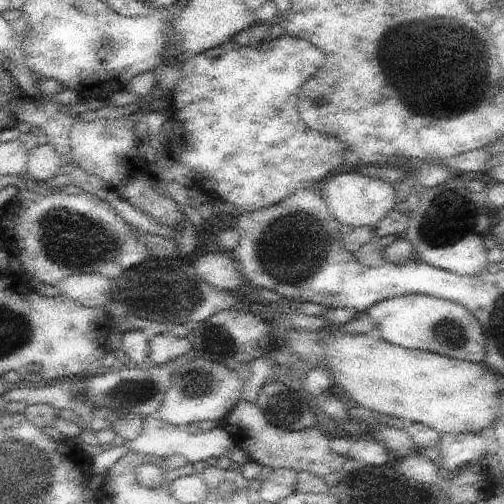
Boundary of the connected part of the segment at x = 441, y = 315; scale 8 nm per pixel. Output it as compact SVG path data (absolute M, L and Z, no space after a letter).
M405 294L374 304L367 313L375 320L376 334L390 344L407 349L420 349L440 353L453 359L484 363L486 360L486 344L484 330L478 319L463 304L427 294Z

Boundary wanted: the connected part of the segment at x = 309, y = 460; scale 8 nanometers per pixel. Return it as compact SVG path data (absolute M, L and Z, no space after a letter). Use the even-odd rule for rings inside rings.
M240 399L234 408L217 422L217 426L226 429L232 440L246 453L250 460L272 467L273 470L292 469L297 473L308 471L319 477L328 477L334 471L340 471L347 458L335 453L330 447L331 439L320 427L310 427L301 431L291 431L268 422L264 411L256 404Z

